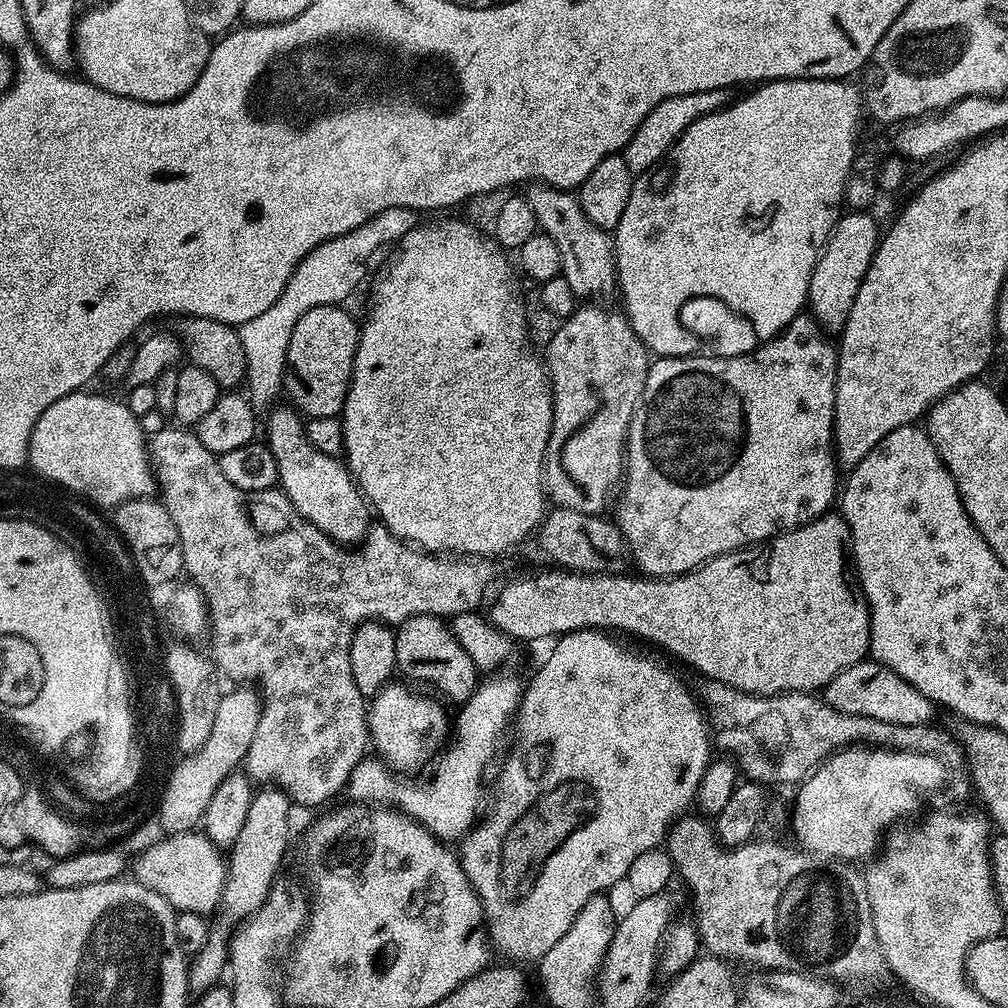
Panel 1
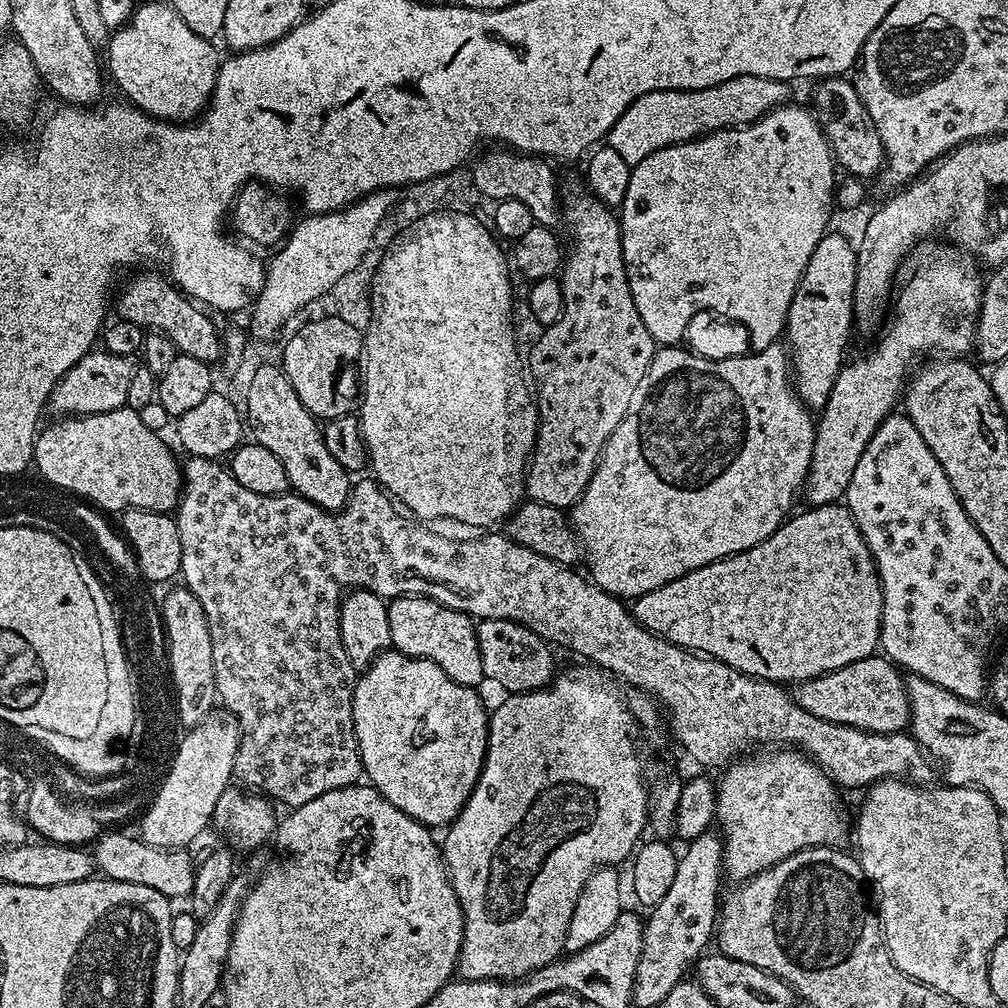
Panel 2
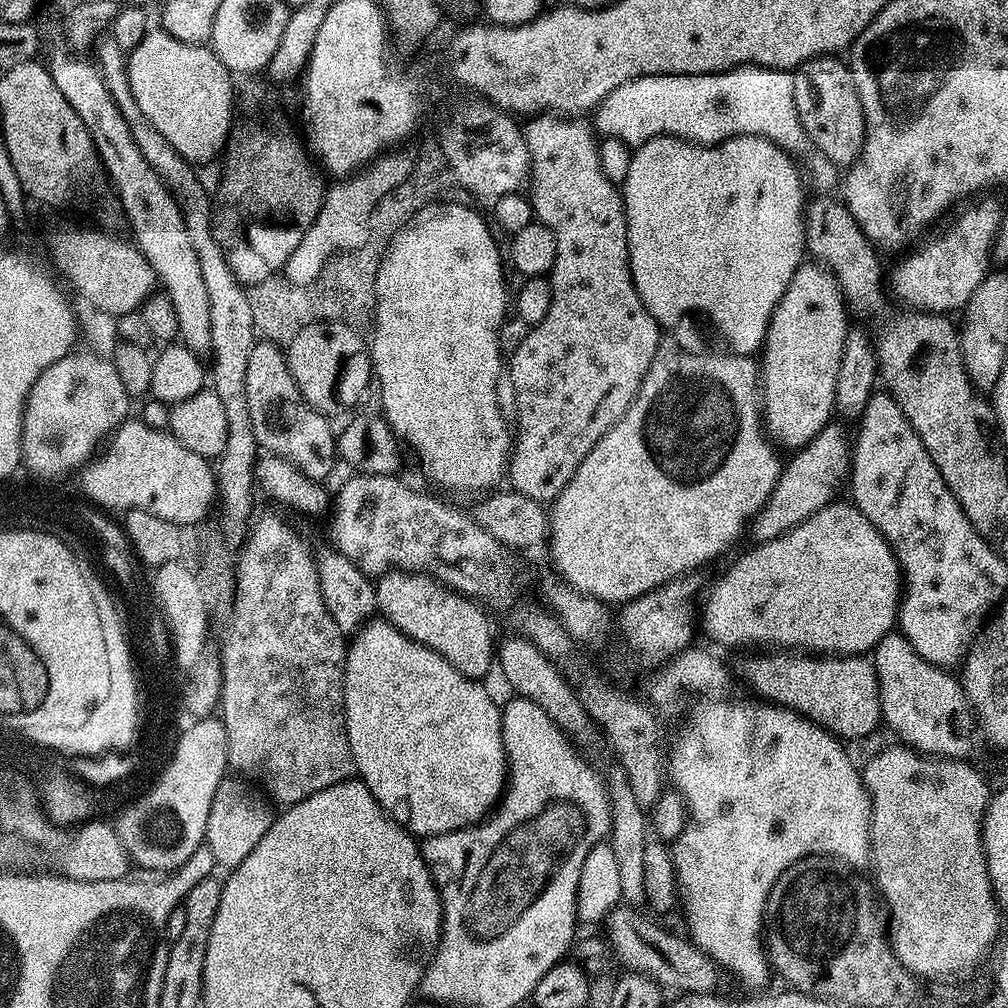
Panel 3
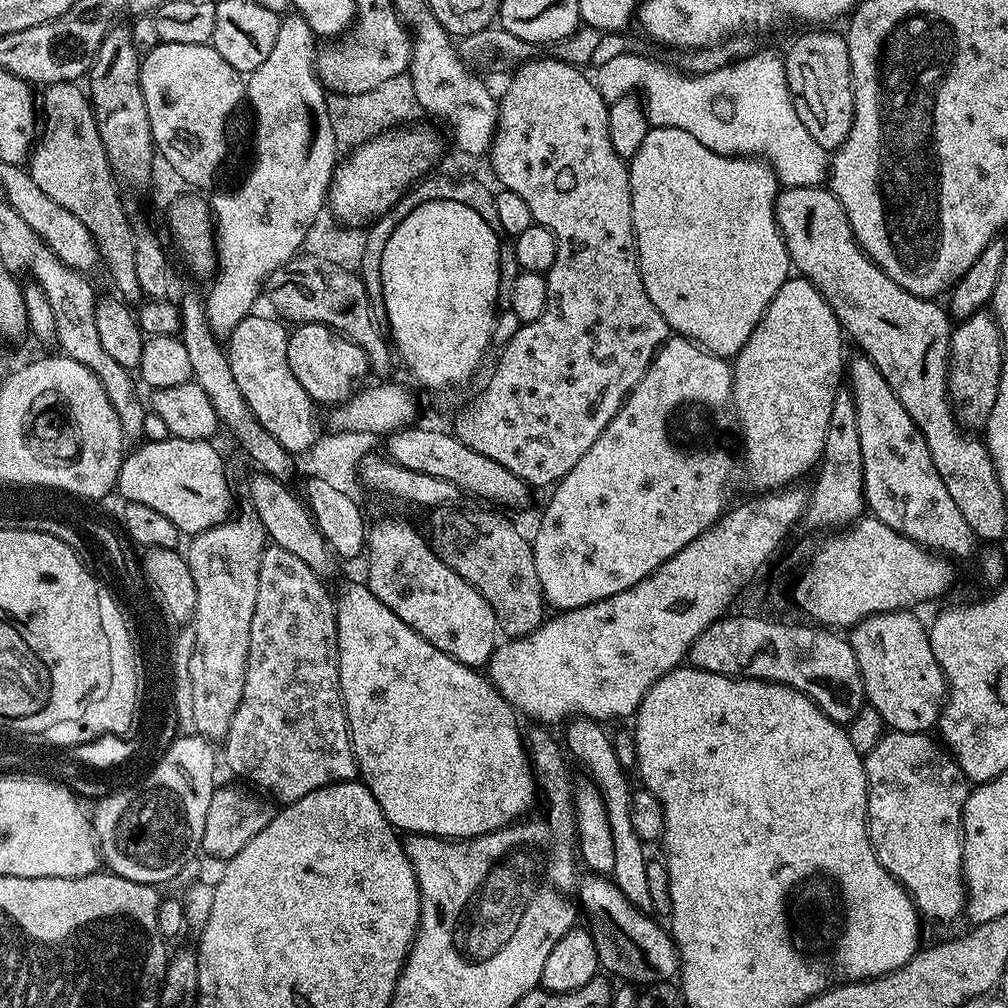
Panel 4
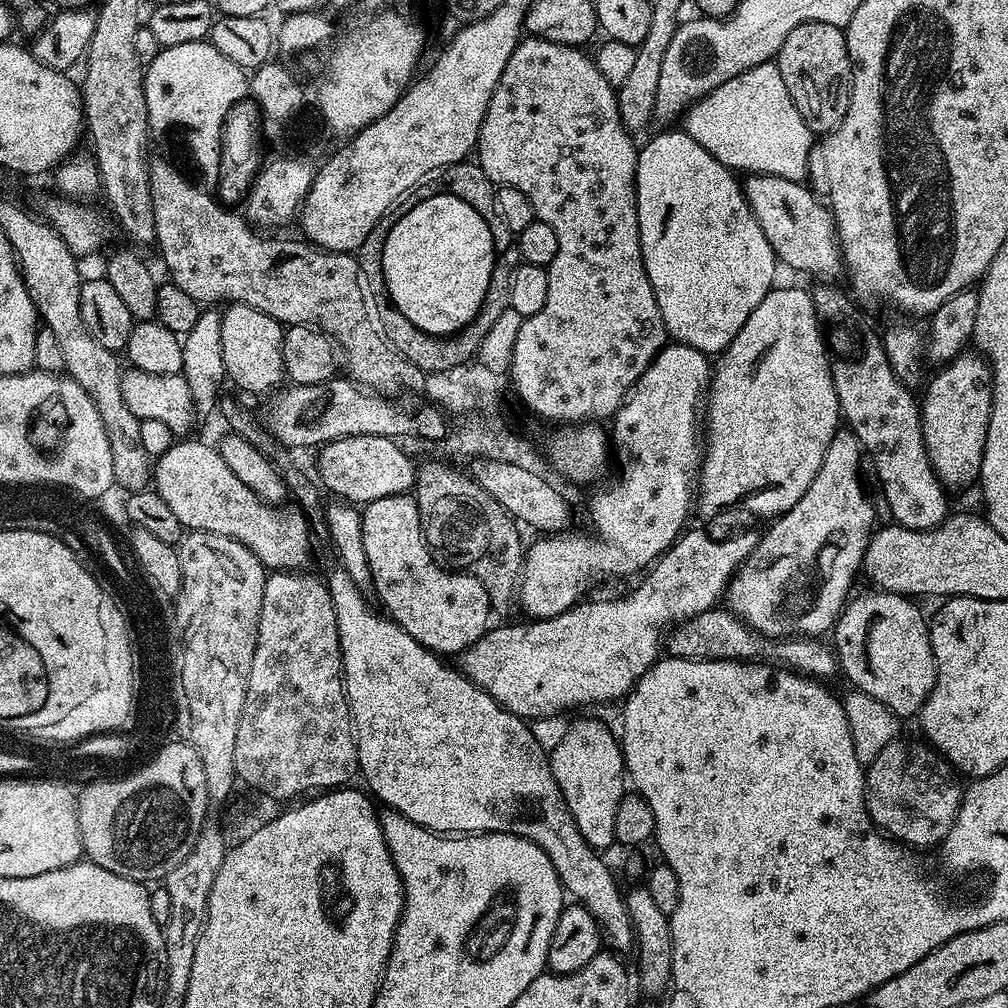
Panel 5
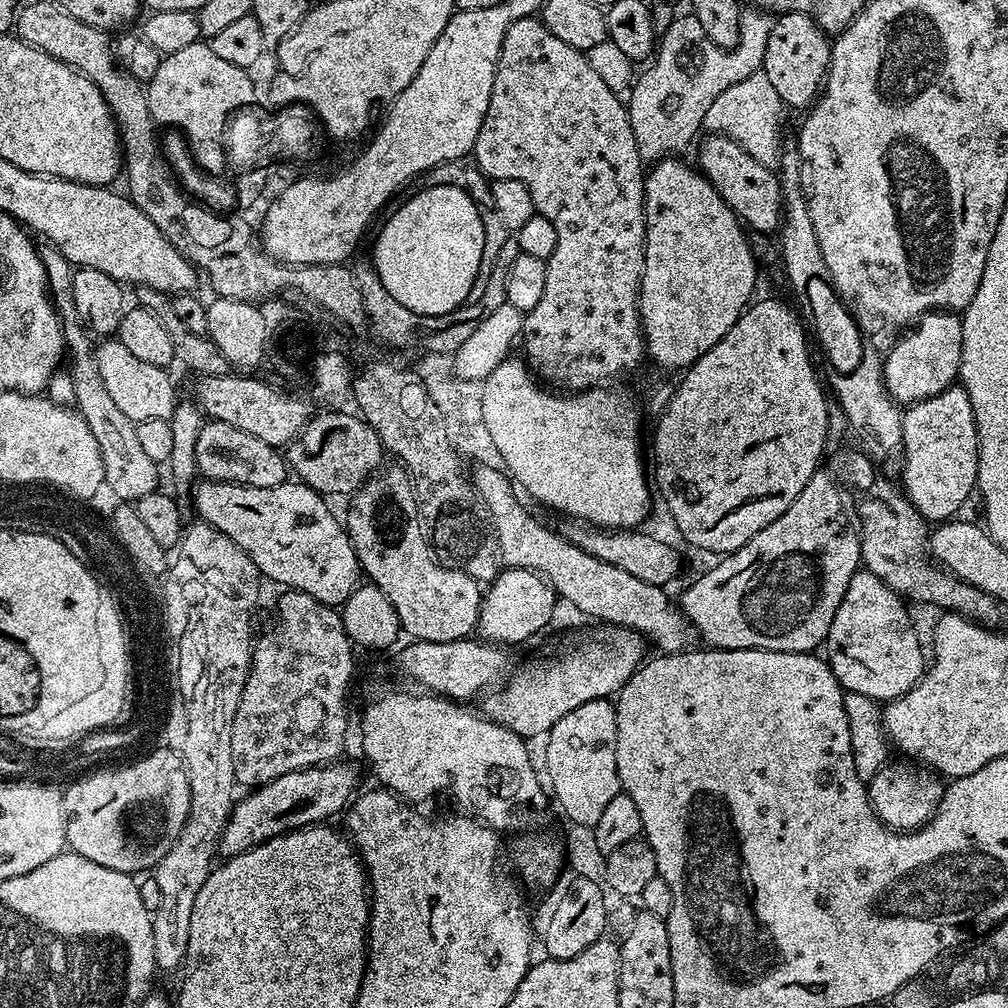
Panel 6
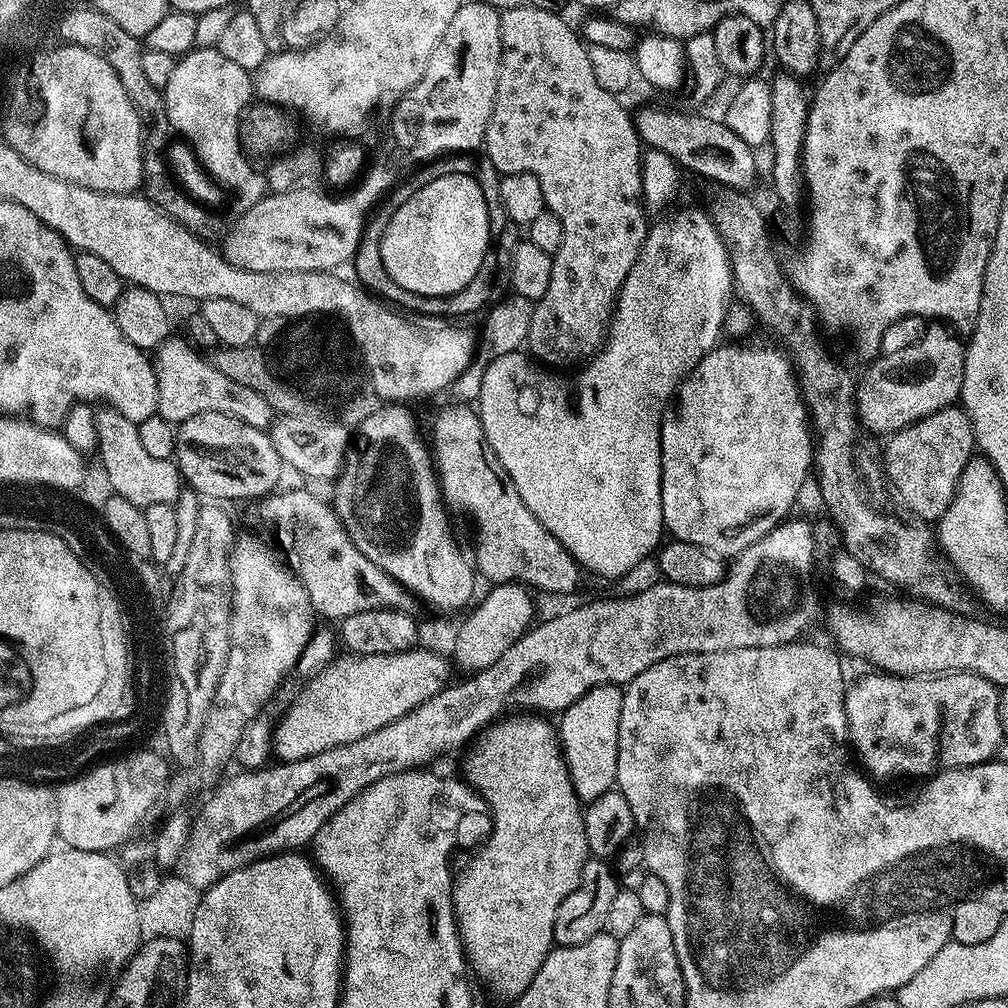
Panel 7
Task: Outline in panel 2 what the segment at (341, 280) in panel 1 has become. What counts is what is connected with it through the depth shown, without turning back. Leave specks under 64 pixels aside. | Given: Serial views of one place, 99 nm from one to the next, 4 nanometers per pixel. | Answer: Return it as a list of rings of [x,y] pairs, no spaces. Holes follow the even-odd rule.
[[[382,188],[376,192],[370,193],[368,196],[364,196],[362,199],[351,204],[348,208],[342,208],[336,212],[326,212],[326,213],[317,213],[310,214],[306,217],[303,217],[304,220],[300,219],[295,223],[295,226],[291,229],[291,232],[287,235],[287,242],[282,249],[272,260],[269,261],[267,268],[265,269],[265,278],[263,290],[260,291],[259,295],[255,297],[251,312],[252,318],[250,320],[250,330],[258,338],[268,338],[274,335],[296,312],[301,312],[308,307],[314,299],[321,297],[322,295],[328,293],[332,286],[336,284],[339,278],[346,275],[346,273],[351,272],[353,268],[359,265],[364,255],[367,253],[369,247],[372,244],[372,241],[376,235],[377,228],[385,221],[389,219],[391,212],[395,209],[396,203],[399,201],[400,194],[397,189],[393,188]]]

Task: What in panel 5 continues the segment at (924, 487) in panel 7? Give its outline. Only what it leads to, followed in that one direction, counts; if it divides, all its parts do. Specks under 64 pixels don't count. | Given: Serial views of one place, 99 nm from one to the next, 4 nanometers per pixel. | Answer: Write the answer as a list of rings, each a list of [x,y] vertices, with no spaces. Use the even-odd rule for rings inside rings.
[[[965,350],[957,354],[953,360],[947,361],[944,368],[932,381],[927,381],[928,389],[924,392],[924,400],[920,404],[920,425],[924,435],[926,454],[936,471],[936,477],[945,489],[967,489],[975,485],[980,478],[980,467],[986,446],[986,434],[990,426],[990,410],[992,409],[992,368],[988,361],[975,350]]]

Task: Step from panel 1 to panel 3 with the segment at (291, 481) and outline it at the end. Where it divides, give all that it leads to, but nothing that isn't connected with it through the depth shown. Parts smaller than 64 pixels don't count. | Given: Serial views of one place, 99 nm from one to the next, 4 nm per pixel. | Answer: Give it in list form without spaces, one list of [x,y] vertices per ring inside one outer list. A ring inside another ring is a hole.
[[[256,342],[253,345],[250,350],[250,362],[246,362],[246,402],[250,406],[250,422],[254,430],[254,438],[265,453],[286,458],[294,466],[298,466],[298,470],[302,470],[306,478],[321,482],[327,481],[326,478],[331,474],[332,467],[338,464],[337,433],[334,428],[332,432],[332,424],[328,421],[331,419],[317,408],[311,408],[302,398],[290,374],[288,358],[281,345],[269,342]]]

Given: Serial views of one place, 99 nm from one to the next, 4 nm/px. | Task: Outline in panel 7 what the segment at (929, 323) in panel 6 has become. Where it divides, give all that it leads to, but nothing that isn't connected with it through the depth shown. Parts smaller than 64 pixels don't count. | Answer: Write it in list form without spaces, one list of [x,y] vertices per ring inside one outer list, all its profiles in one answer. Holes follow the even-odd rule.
[[[928,328],[920,340],[871,361],[868,373],[859,377],[854,393],[861,425],[867,431],[869,428],[872,432],[891,434],[955,405],[964,386],[964,350],[965,345],[954,333],[944,328]]]

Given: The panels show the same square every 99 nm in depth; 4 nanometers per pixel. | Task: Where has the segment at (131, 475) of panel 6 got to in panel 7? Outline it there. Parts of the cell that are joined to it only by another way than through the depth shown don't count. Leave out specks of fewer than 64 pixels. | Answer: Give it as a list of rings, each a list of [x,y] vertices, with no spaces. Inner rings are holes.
[[[101,407],[95,409],[96,443],[98,459],[104,465],[109,479],[108,488],[139,508],[154,504],[175,505],[182,487],[182,477],[175,459],[163,460],[149,455],[142,446],[137,424],[114,407]]]

